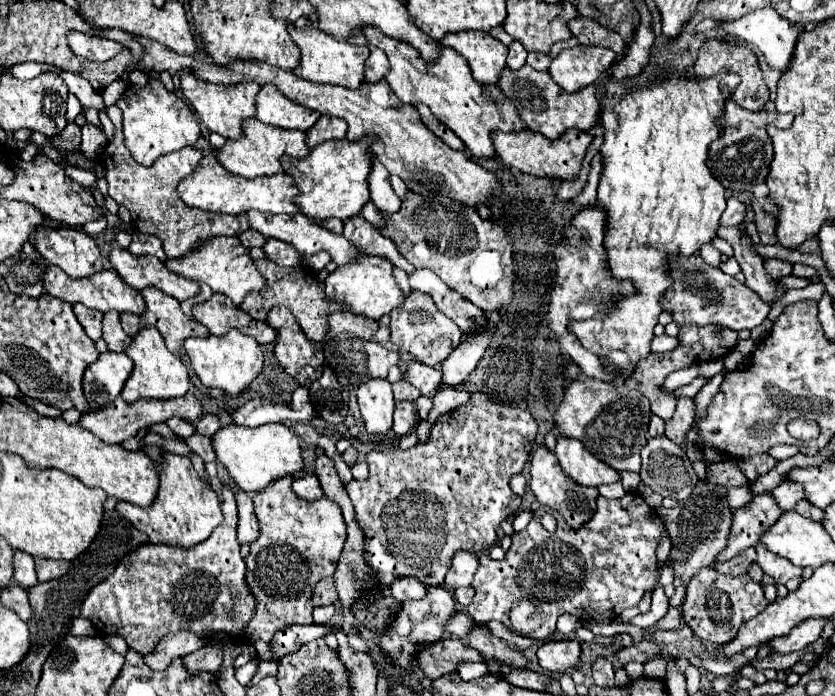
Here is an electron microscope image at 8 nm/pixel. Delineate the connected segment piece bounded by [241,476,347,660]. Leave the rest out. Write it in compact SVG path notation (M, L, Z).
M285 476L283 480L271 484L271 488L265 488L253 496L261 536L251 544L251 554L245 558L245 564L247 580L259 604L241 640L251 642L263 660L273 660L269 642L277 630L313 622L313 606L309 602L311 592L321 578L335 572L335 564L347 538L339 504L329 498L319 498L313 502L299 498L291 484L293 478Z

